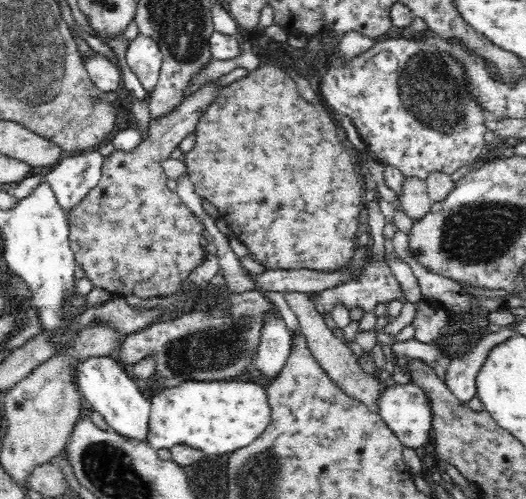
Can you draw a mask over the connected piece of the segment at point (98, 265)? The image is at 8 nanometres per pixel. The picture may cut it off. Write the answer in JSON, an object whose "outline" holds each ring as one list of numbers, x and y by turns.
{"outline":[[215,80,205,82,169,115,150,119,141,143,133,151,114,149,109,157,105,157,99,183,85,195,85,199,77,207,66,212,70,247,74,252,76,265,83,268,93,287,101,287,110,294,135,295,139,299,171,296,179,292,182,289,181,283,187,281,190,274,204,263,207,248,201,246,201,239,206,228,177,193,167,188,168,177,161,162,169,158,179,143,195,130,199,117,217,99,221,89,221,86,215,84]]}

